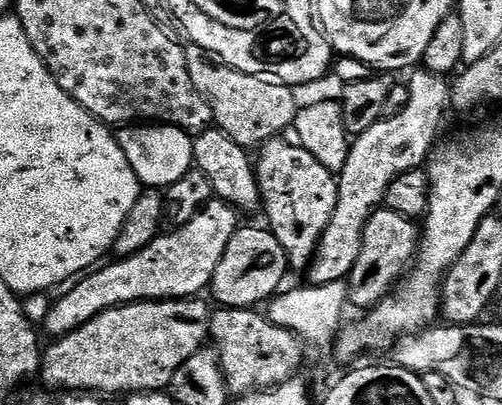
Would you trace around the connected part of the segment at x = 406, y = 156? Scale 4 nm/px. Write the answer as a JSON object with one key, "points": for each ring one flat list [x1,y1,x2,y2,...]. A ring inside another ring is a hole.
{"points":[[415,72,405,81,409,103,405,103,402,111,373,123,369,131,358,134,351,142,349,159,345,159,345,167,337,174,339,190,333,219,329,219,329,227,325,227,315,255,305,270,306,280,312,286,346,281,357,263,357,255,361,255,365,223,372,212,384,204,389,183,405,171,420,168,433,152,435,136,443,125,443,112,449,109,449,81,438,73]]}

